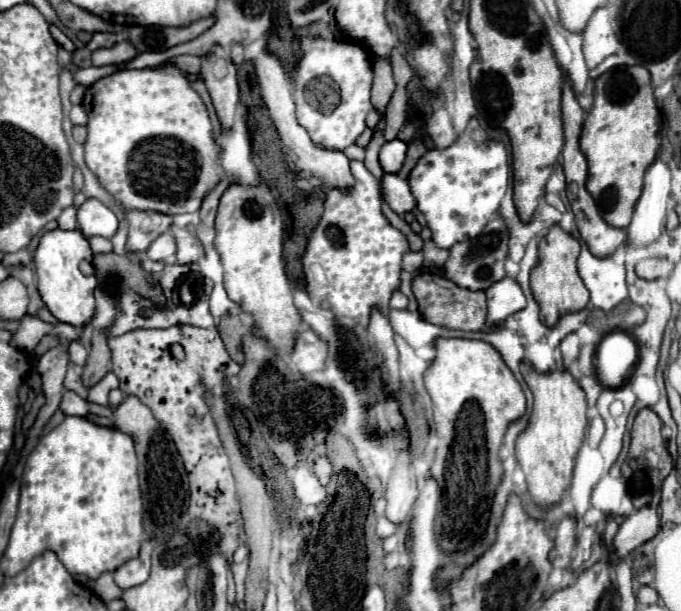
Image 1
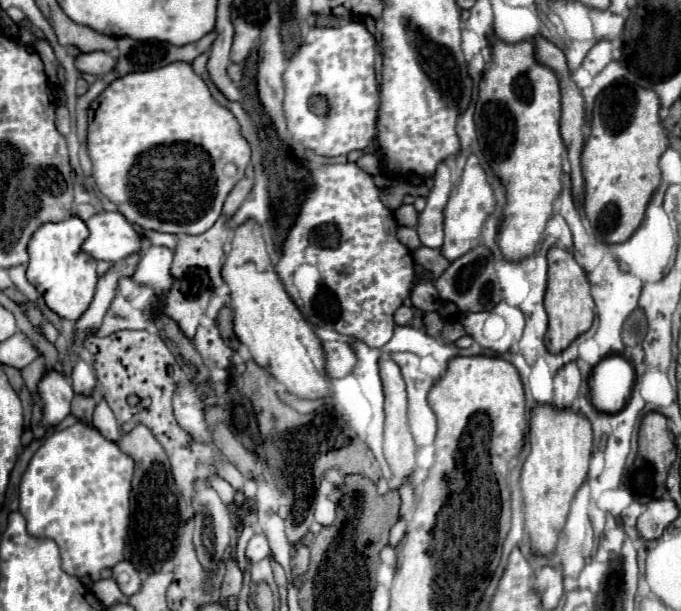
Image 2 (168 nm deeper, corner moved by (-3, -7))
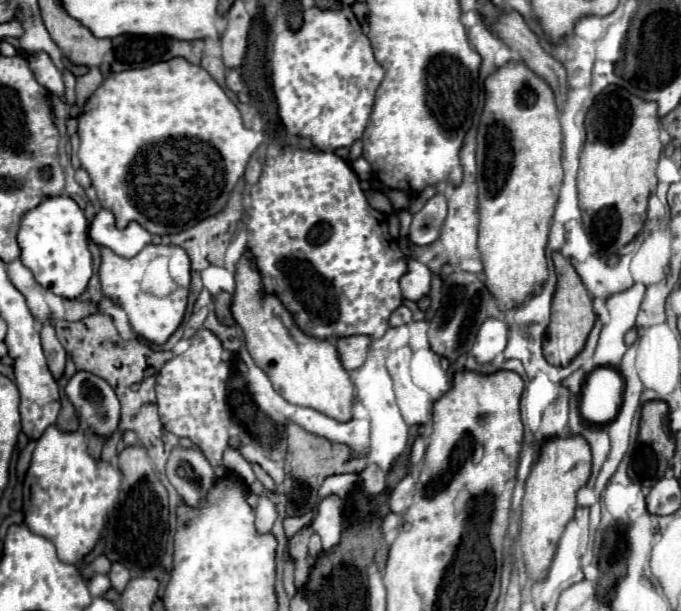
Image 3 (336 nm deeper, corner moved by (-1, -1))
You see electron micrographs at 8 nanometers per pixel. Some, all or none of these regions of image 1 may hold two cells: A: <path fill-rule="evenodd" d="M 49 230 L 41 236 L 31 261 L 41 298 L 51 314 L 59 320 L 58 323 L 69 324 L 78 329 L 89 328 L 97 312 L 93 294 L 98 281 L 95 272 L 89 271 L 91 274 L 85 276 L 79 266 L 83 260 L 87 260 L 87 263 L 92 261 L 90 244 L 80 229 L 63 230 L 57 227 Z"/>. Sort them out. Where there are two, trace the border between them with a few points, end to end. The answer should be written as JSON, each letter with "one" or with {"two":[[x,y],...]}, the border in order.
{"A":"one"}

